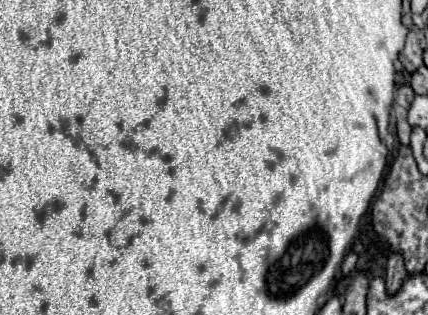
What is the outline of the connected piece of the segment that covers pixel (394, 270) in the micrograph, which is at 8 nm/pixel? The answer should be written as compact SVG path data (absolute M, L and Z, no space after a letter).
M391 253L389 261L387 261L387 269L385 269L387 295L395 295L401 289L405 277L407 277L407 271L405 271L405 265L403 265L401 257L397 257L397 253Z

